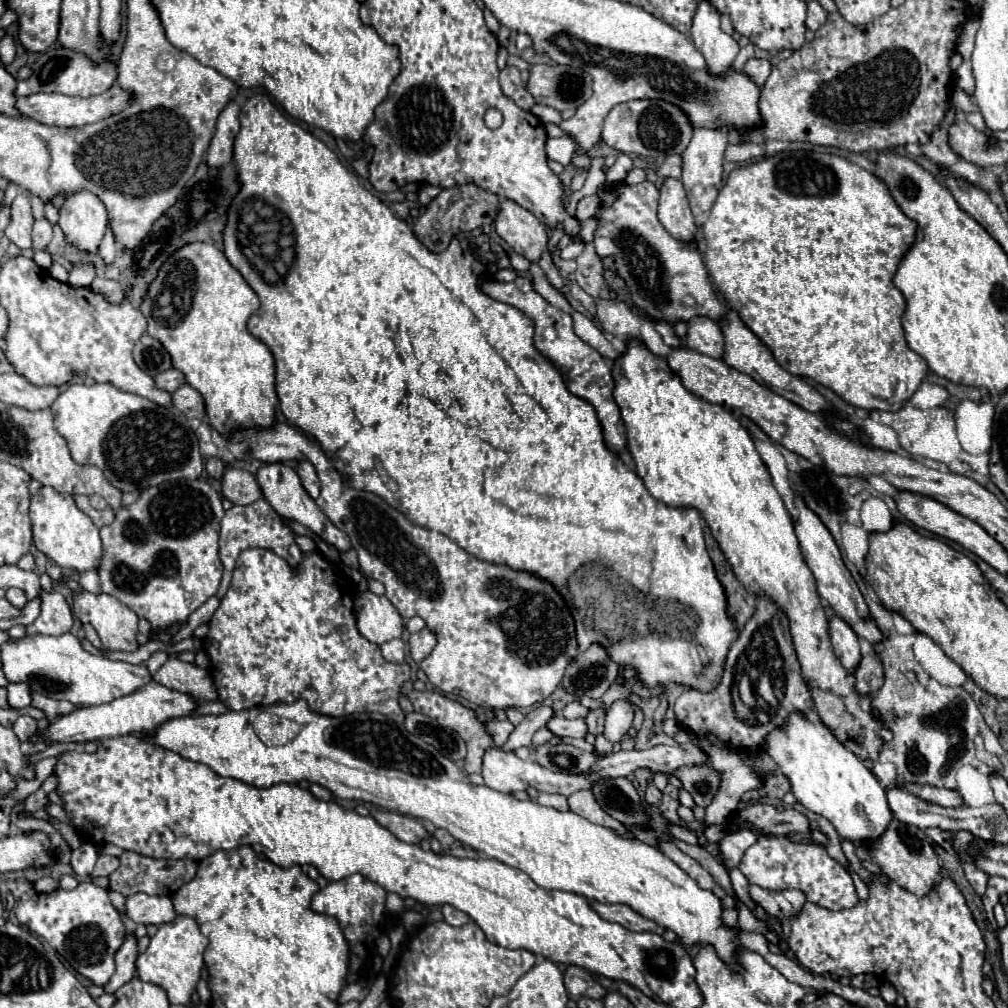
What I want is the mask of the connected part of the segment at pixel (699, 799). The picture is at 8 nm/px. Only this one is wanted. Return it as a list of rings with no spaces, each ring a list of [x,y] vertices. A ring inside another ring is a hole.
[[[709,763],[679,767],[673,771],[673,775],[683,783],[683,789],[691,793],[695,805],[699,807],[707,807],[719,791],[721,773],[715,771]]]

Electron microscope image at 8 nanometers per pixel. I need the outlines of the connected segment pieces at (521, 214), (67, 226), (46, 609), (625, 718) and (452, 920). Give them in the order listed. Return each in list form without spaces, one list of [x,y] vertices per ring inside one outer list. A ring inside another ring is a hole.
[[[515,201],[501,203],[501,213],[495,221],[495,229],[499,237],[503,237],[507,245],[515,249],[515,253],[523,255],[531,263],[537,263],[547,247],[545,225]]]
[[[85,189],[71,193],[65,199],[59,215],[59,227],[71,245],[91,253],[99,249],[107,229],[107,209],[95,193]]]
[[[41,591],[41,615],[35,623],[27,627],[27,633],[45,633],[45,635],[63,635],[71,631],[73,615],[61,593]]]
[[[619,699],[615,701],[609,709],[607,709],[607,717],[605,717],[605,731],[603,735],[611,741],[611,743],[619,743],[621,737],[629,731],[631,723],[633,723],[633,705],[627,699]]]
[[[443,905],[443,907],[441,907],[441,913],[443,913],[445,923],[449,923],[449,925],[453,925],[453,927],[461,927],[461,925],[469,923],[469,917],[467,917],[465,913],[453,909],[451,905]]]

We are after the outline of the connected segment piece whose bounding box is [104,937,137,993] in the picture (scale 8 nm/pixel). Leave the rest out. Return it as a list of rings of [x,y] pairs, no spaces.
[[[127,937],[127,941],[121,945],[121,949],[115,955],[117,969],[111,981],[104,986],[105,993],[115,993],[121,985],[129,983],[135,977],[135,961],[137,961],[137,939]]]

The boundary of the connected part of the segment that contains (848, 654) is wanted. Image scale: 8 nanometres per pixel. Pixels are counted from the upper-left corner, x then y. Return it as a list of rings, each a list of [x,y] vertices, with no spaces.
[[[835,615],[829,621],[829,635],[831,635],[831,643],[833,643],[833,649],[835,649],[835,655],[839,657],[843,667],[853,673],[855,667],[859,665],[859,661],[861,661],[857,633],[851,629],[851,625],[847,621],[843,621],[841,617]]]

